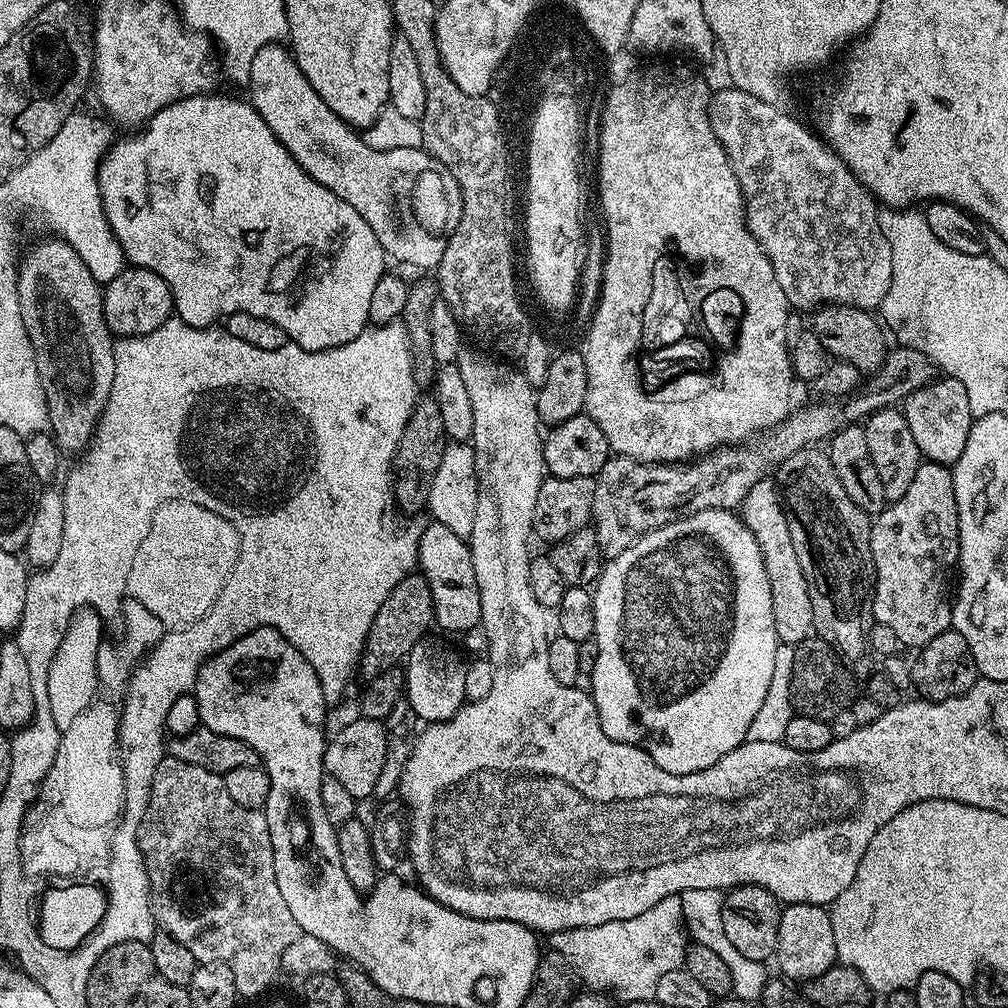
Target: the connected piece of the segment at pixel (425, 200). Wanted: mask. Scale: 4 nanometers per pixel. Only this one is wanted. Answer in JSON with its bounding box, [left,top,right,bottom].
[246,43,462,269]

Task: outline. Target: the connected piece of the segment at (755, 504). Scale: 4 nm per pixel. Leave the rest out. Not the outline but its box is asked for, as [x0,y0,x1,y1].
[738,478,814,646]

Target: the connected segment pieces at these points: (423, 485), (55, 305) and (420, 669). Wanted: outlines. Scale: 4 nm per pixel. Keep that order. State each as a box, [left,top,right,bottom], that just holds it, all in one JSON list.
[[392,395,449,514],[16,239,116,454],[404,636,467,723]]

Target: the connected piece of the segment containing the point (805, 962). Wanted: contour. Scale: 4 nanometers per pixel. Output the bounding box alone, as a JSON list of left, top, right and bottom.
[774,904,837,982]

